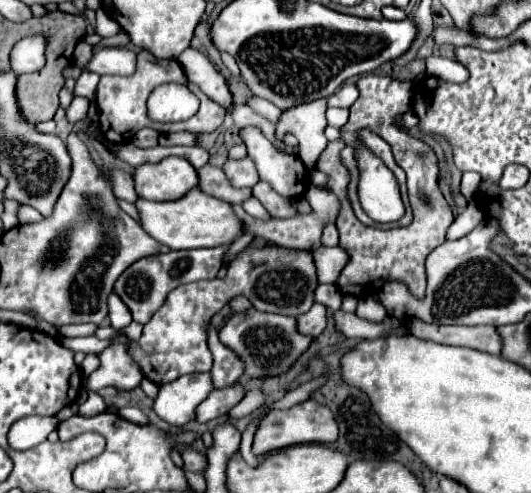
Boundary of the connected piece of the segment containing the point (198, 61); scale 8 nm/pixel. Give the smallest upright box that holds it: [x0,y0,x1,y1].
[177,47,232,109]

